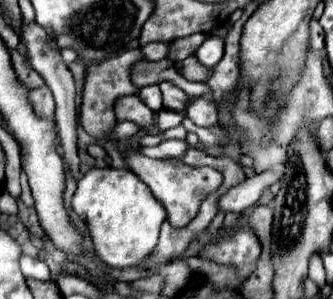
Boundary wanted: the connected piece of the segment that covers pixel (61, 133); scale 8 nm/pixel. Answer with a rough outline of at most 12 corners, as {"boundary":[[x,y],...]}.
{"boundary":[[17,28],[29,64],[55,96],[67,172],[79,178],[75,82],[49,34]]}

